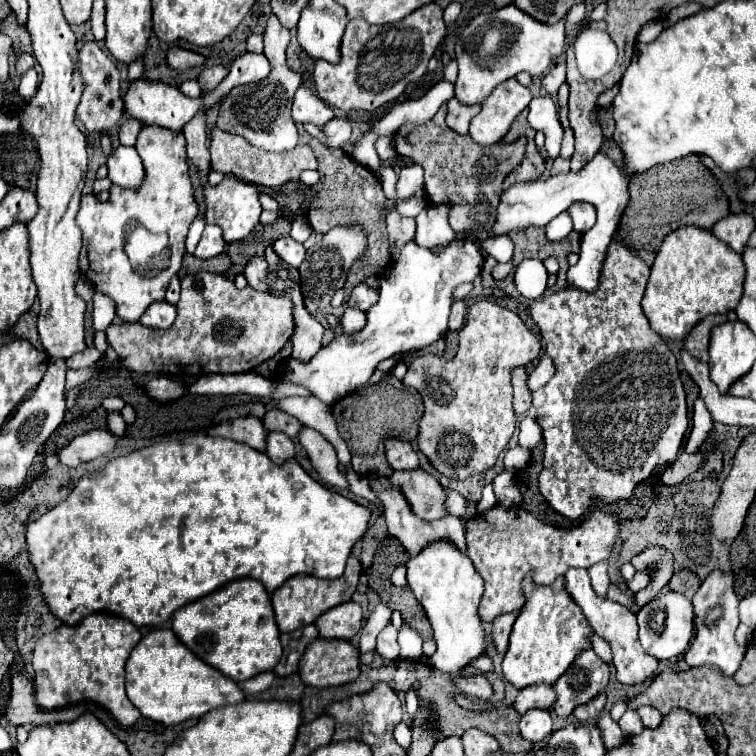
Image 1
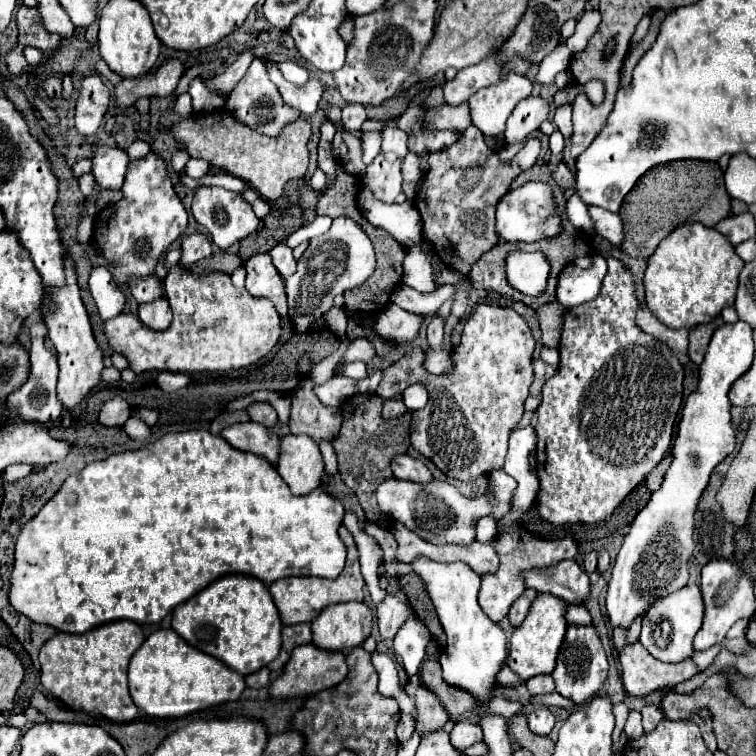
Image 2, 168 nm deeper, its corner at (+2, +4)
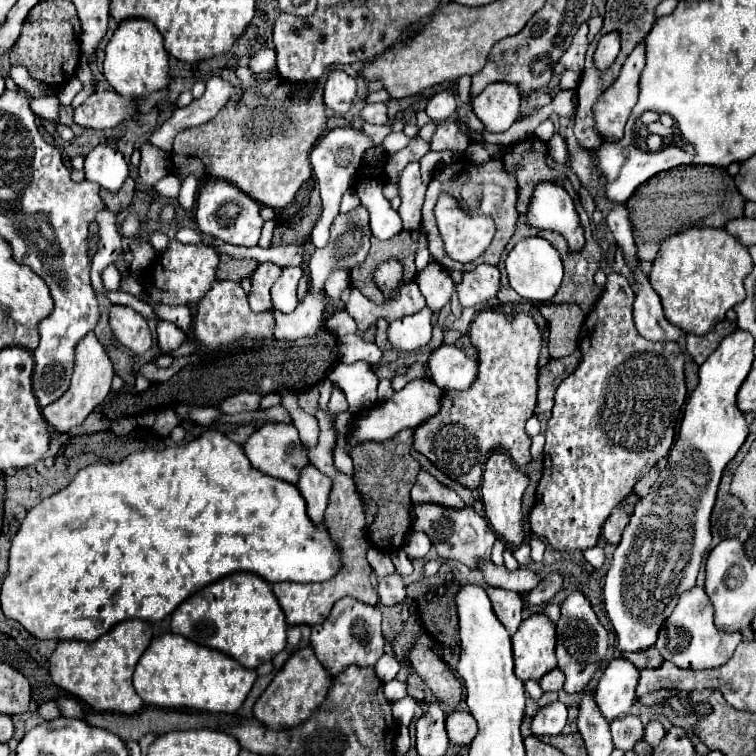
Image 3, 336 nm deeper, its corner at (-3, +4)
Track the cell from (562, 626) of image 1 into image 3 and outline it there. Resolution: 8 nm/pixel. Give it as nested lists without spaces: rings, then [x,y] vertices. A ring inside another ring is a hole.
[[[542,612],[532,614],[512,634],[512,650],[516,678],[522,682],[540,680],[556,666],[554,622],[550,622]]]

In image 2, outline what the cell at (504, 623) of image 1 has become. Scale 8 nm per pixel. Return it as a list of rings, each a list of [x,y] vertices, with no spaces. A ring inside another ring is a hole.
[[[525,590],[523,596],[517,602],[513,602],[513,606],[509,608],[509,614],[507,614],[507,618],[509,618],[509,622],[511,622],[513,628],[523,622],[523,618],[527,616],[527,610],[529,610],[529,606],[531,606],[531,602],[533,602],[535,596],[537,596],[537,592]]]

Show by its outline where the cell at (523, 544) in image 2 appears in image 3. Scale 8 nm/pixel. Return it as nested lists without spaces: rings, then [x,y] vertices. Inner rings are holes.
[[[488,588],[488,596],[492,602],[492,610],[502,622],[502,626],[508,630],[508,634],[514,634],[522,622],[522,598],[516,592],[502,590],[502,588]]]

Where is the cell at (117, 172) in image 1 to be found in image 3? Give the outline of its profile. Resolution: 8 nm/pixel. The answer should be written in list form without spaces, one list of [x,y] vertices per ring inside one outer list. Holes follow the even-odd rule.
[[[96,146],[84,160],[86,180],[100,184],[110,192],[118,192],[124,180],[130,176],[124,156],[110,146]]]

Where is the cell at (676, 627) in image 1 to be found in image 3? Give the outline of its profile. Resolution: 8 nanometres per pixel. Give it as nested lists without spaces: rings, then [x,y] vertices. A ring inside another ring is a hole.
[[[694,586],[690,592],[684,592],[672,612],[672,616],[662,626],[656,648],[664,656],[664,660],[676,664],[678,668],[702,670],[702,668],[718,668],[730,660],[734,648],[742,640],[740,632],[724,632],[714,626],[714,608],[704,588]]]

